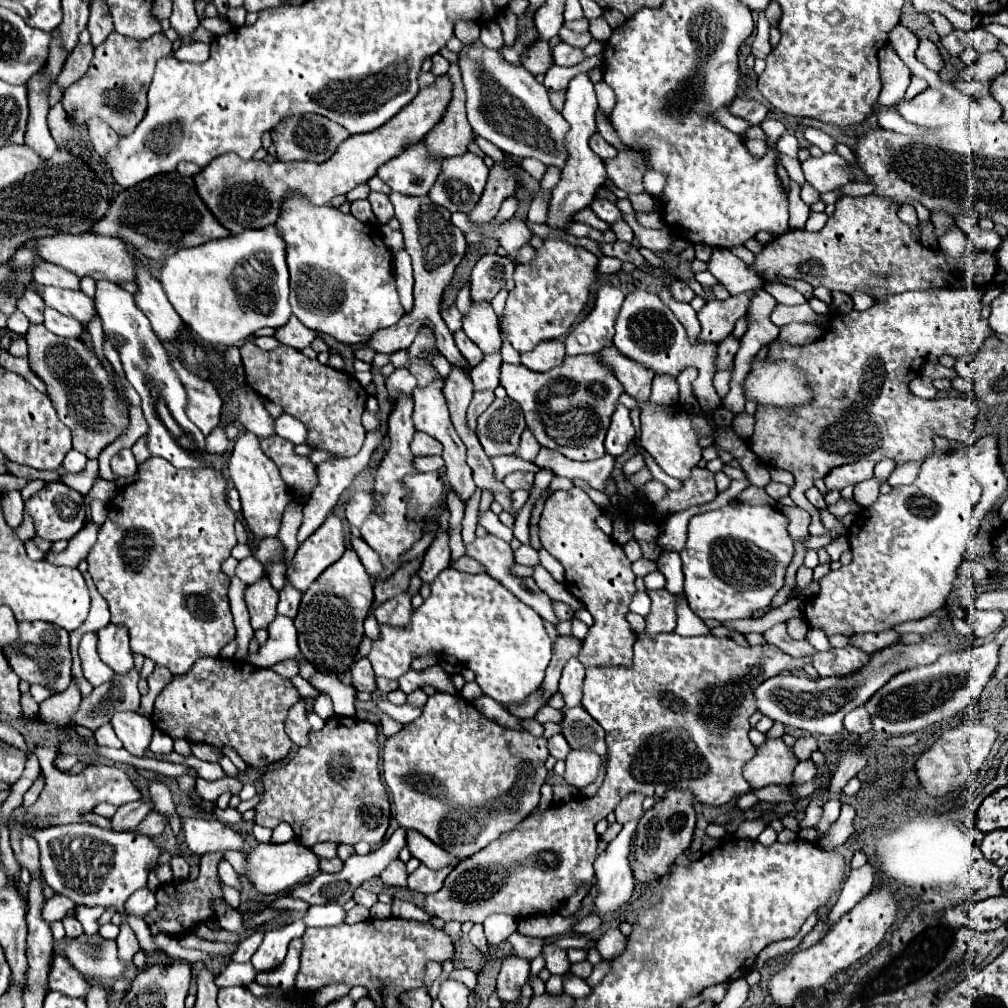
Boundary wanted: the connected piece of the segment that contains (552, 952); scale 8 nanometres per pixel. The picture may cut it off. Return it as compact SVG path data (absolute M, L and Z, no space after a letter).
M545 947L545 961L547 961L547 969L551 975L563 975L569 971L571 963L567 959L567 953L565 951L559 951L559 949L553 949L553 947Z

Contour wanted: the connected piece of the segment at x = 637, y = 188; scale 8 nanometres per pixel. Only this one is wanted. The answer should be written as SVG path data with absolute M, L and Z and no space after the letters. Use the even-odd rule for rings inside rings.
M619 153L615 159L607 159L607 173L609 179L623 191L627 193L643 193L643 175L647 171L647 159L643 163L643 167L635 167L633 163L633 155L629 153Z

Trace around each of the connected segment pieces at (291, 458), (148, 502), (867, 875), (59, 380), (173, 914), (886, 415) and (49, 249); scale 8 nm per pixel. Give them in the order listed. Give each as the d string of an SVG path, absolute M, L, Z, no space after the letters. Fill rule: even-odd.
M275 437L275 439L261 439L261 447L263 451L275 461L275 465L281 471L283 481L289 485L291 495L299 501L297 493L309 495L317 483L317 465L303 455L295 453L295 445L283 437Z
M149 457L143 465L139 465L139 481L133 485L127 485L123 489L119 489L117 497L109 501L109 515L107 521L101 525L99 529L99 537L95 547L91 549L87 563L89 563L89 573L93 577L95 587L99 589L99 593L103 595L103 599L109 605L111 611L111 623L113 625L125 625L129 631L129 639L131 639L131 651L133 653L141 653L149 659L153 659L157 665L167 667L173 675L183 675L187 673L197 659L201 657L219 657L219 651L231 643L235 639L235 625L233 625L233 615L231 615L231 607L229 607L229 579L227 575L221 571L221 563L223 559L231 557L231 549L237 545L237 537L235 537L235 513L227 503L227 475L225 469L215 469L213 465L205 465L201 469L175 469L169 461L159 459L159 457Z
M867 863L865 867L859 867L859 869L851 869L847 883L843 885L843 893L839 895L839 901L833 905L833 909L827 917L827 925L825 925L823 935L827 935L829 929L873 889L873 883L875 883L873 863Z
M33 323L25 339L29 345L29 365L45 381L49 399L53 401L59 419L71 429L73 449L81 451L89 459L99 457L99 453L129 425L129 419L117 413L117 399L111 391L109 377L101 361L83 347L81 339L63 339L51 335L43 323Z
M207 853L201 857L199 863L199 877L195 881L171 881L165 883L157 889L157 907L155 911L151 911L151 915L147 915L147 925L151 929L151 933L169 933L173 937L179 937L191 929L195 929L195 925L203 923L207 917L213 917L211 911L211 899L221 897L221 889L219 889L219 875L217 875L217 861L221 859L219 853Z
M927 289L927 291L905 291L887 295L881 301L875 301L867 311L849 311L845 315L835 315L831 327L825 335L803 347L789 347L773 341L769 347L771 361L793 363L805 373L807 383L811 383L813 399L805 405L783 409L783 407L757 407L755 433L749 439L749 449L769 467L791 471L797 479L797 493L791 493L791 499L803 507L805 491L815 483L815 479L825 477L831 469L855 463L861 459L879 461L891 457L897 465L923 459L933 451L933 435L943 435L961 445L975 443L973 423L979 408L973 399L967 396L958 398L921 399L909 390L909 381L918 375L919 367L929 357L929 351L939 351L940 356L973 355L983 339L991 335L991 327L981 319L981 301L979 295L963 295L961 289Z
M59 233L53 237L43 237L25 243L25 247L31 247L37 257L61 265L67 271L79 275L79 277L93 277L93 279L107 279L107 281L133 281L131 275L131 259L127 259L127 247L121 239L117 237L105 237L97 233L87 233L87 235L69 235L69 233Z

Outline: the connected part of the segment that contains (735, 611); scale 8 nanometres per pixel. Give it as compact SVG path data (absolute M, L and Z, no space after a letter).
M747 503L725 505L715 511L705 511L689 521L689 539L681 551L685 573L685 597L693 613L701 619L745 619L755 609L767 607L775 593L783 587L785 569L793 559L793 539L787 533L787 519L775 507L755 507Z

